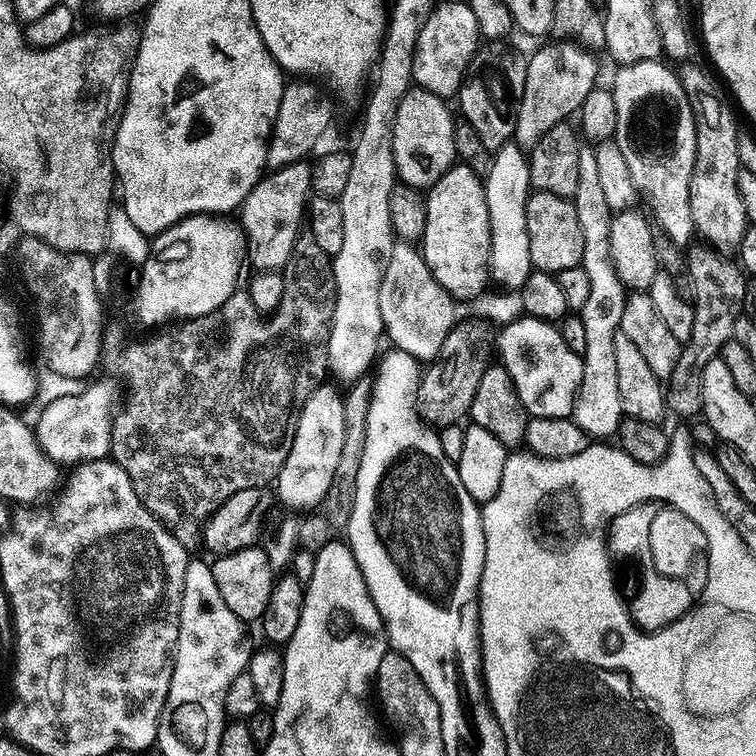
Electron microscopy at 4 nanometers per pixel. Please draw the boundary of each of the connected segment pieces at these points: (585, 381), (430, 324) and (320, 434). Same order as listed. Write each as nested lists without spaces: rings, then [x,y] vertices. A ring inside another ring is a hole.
[[[581,147],[578,154],[578,190],[570,199],[578,210],[578,222],[582,225],[582,267],[590,278],[590,294],[586,294],[586,306],[582,306],[578,313],[582,318],[582,326],[586,326],[586,350],[582,357],[582,382],[578,386],[571,418],[590,438],[612,438],[619,433],[620,421],[625,417],[622,394],[618,394],[614,338],[622,322],[626,289],[618,278],[614,262],[610,258],[610,226],[614,214],[606,202],[598,178],[595,147]]]
[[[408,242],[395,243],[384,262],[378,304],[381,307],[385,337],[390,338],[397,351],[408,353],[424,364],[439,357],[450,330],[458,320],[455,300],[438,285],[438,280],[426,266],[423,253]]]
[[[325,382],[310,394],[306,400],[306,406],[300,411],[298,426],[294,434],[294,442],[290,446],[290,454],[286,462],[282,462],[282,470],[276,475],[274,481],[274,496],[288,508],[300,512],[303,508],[319,509],[323,505],[326,494],[330,490],[330,482],[334,482],[334,470],[338,466],[338,457],[342,454],[342,442],[346,442],[346,414],[344,413],[344,401],[341,393],[336,393],[330,386],[331,383]]]

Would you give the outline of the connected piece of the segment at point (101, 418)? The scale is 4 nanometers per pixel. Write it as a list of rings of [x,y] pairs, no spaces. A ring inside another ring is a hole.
[[[89,383],[82,394],[77,396],[67,396],[57,400],[47,401],[43,405],[36,424],[34,420],[34,431],[36,441],[40,444],[40,449],[49,456],[58,466],[75,466],[86,460],[103,460],[112,451],[112,417],[113,410],[112,396],[108,393],[108,388],[104,384]]]

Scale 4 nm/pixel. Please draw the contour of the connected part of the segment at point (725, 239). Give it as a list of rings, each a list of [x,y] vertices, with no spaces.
[[[681,63],[678,68],[680,85],[690,102],[696,123],[696,157],[690,178],[692,227],[699,235],[701,232],[705,236],[701,237],[714,248],[736,250],[742,242],[742,234],[750,226],[746,206],[738,190],[738,178],[742,169],[738,158],[740,132],[736,128],[737,113],[731,103],[728,105],[724,101],[725,89],[718,83],[717,77],[707,67],[699,68],[692,63]]]

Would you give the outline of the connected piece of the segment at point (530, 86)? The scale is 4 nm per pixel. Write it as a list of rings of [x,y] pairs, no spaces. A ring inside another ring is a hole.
[[[556,42],[540,48],[532,57],[527,57],[525,89],[518,97],[520,109],[514,112],[514,142],[523,150],[531,150],[550,130],[550,126],[565,123],[579,113],[582,102],[590,90],[597,87],[596,60],[591,51],[577,43]]]

